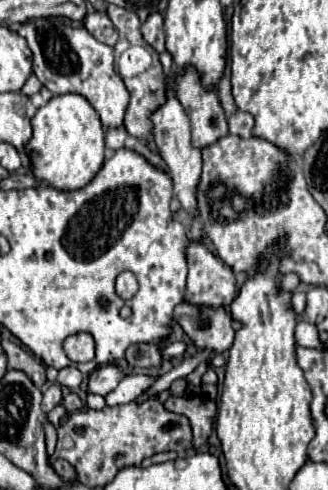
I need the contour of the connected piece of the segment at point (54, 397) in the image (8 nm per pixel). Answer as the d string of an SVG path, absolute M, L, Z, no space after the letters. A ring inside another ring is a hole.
M51 385L51 387L43 393L43 403L41 403L43 413L49 413L59 401L61 401L61 389L59 389L59 385Z

